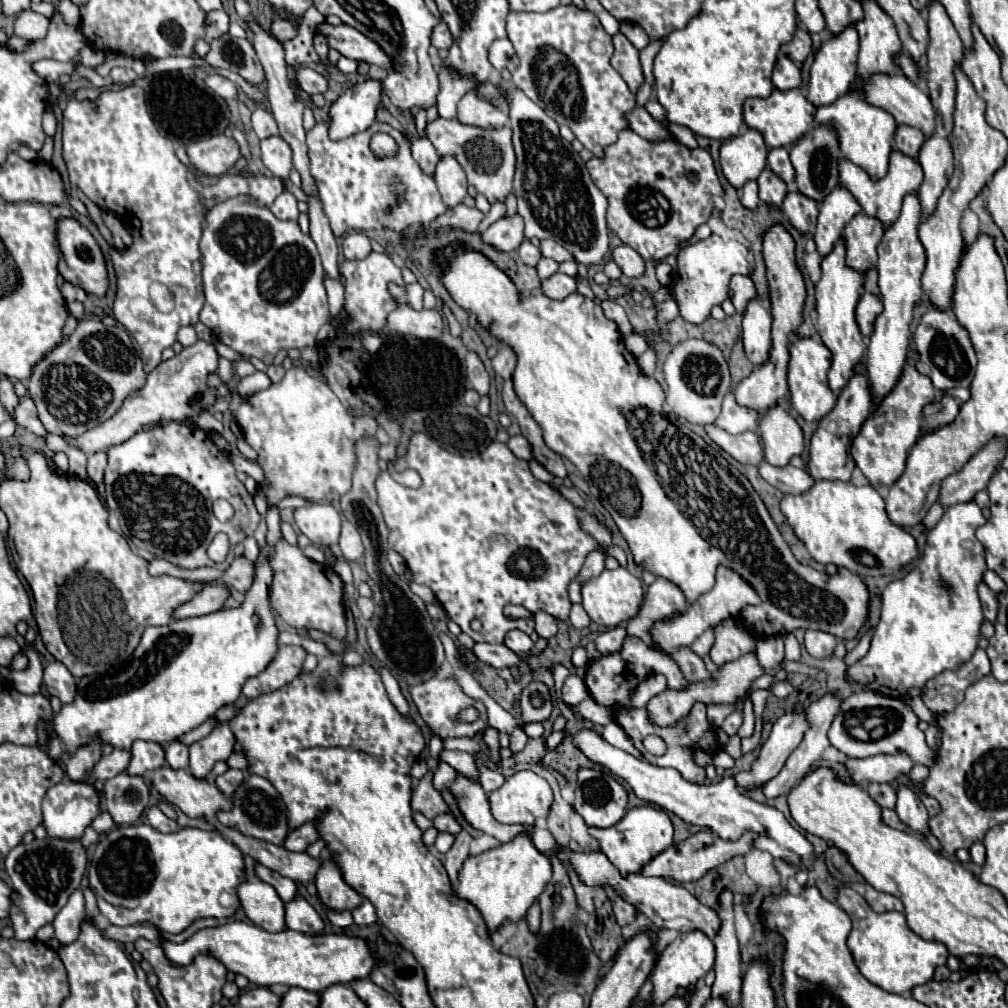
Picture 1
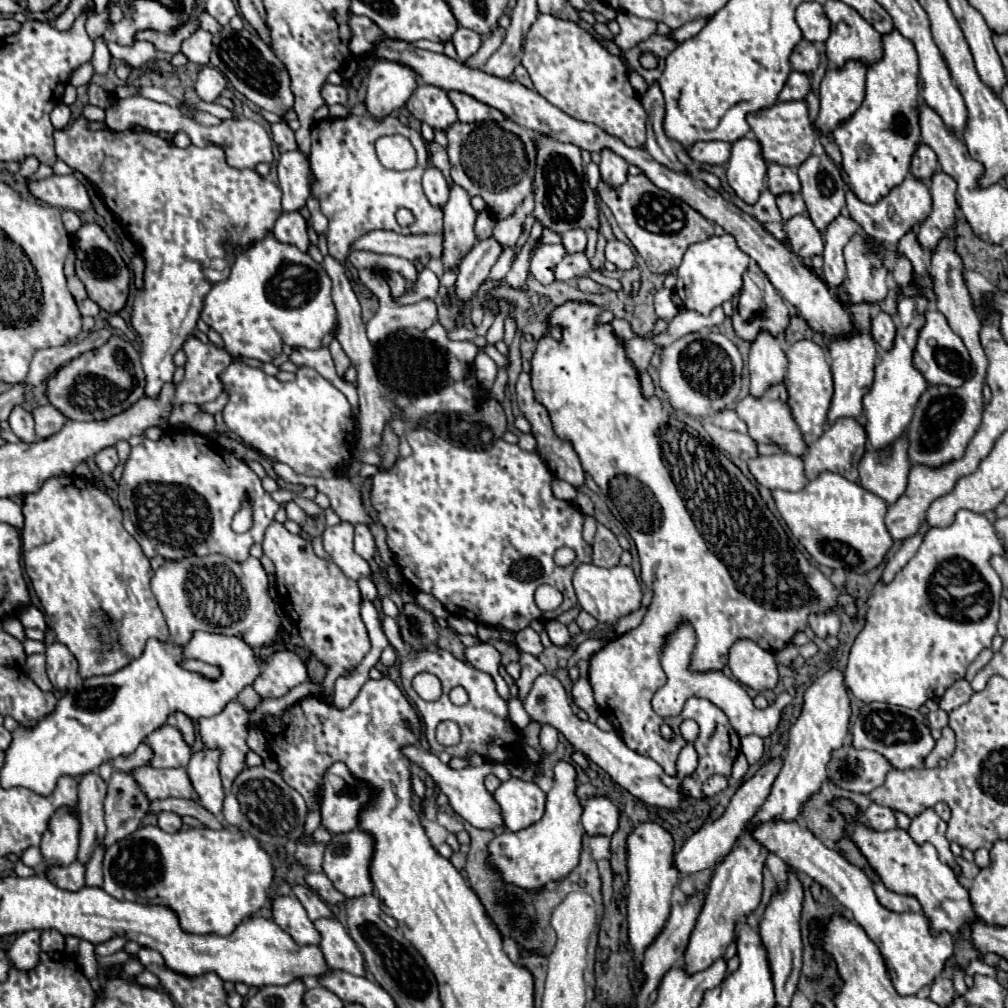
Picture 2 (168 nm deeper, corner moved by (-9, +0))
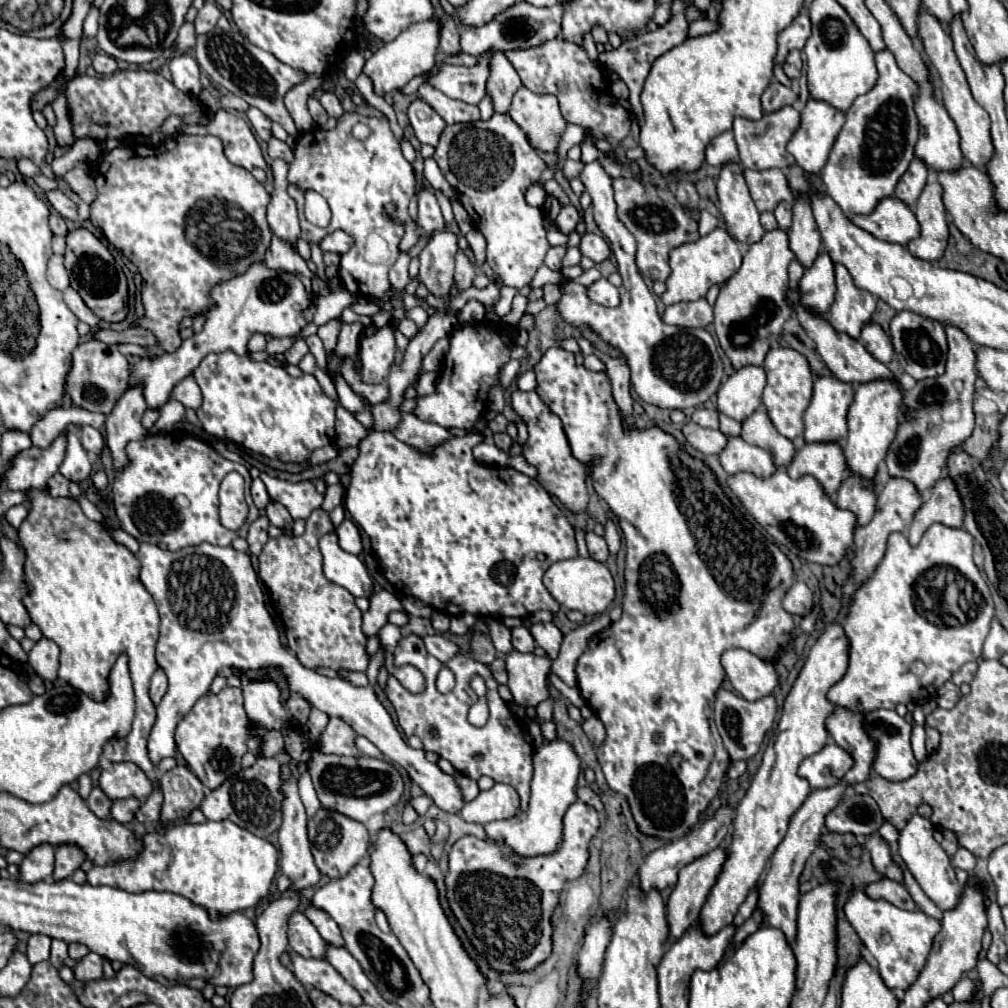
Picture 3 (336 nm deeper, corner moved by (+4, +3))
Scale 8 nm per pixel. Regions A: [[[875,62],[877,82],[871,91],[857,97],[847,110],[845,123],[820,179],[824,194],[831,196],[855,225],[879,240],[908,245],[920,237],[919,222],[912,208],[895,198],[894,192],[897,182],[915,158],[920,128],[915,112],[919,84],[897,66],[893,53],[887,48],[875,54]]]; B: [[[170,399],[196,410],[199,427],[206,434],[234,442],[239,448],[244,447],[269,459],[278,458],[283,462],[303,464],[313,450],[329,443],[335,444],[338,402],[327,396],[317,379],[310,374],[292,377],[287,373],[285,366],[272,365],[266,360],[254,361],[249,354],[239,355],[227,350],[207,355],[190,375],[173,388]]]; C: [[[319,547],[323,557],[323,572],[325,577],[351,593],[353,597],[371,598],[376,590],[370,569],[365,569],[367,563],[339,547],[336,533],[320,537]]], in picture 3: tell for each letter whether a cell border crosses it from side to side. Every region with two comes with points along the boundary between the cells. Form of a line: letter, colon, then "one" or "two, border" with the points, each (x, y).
A: two, border (893, 196), (885, 197), (869, 213), (854, 214), (850, 218)
B: two, border (191, 374), (202, 397), (202, 401), (196, 410)
C: one

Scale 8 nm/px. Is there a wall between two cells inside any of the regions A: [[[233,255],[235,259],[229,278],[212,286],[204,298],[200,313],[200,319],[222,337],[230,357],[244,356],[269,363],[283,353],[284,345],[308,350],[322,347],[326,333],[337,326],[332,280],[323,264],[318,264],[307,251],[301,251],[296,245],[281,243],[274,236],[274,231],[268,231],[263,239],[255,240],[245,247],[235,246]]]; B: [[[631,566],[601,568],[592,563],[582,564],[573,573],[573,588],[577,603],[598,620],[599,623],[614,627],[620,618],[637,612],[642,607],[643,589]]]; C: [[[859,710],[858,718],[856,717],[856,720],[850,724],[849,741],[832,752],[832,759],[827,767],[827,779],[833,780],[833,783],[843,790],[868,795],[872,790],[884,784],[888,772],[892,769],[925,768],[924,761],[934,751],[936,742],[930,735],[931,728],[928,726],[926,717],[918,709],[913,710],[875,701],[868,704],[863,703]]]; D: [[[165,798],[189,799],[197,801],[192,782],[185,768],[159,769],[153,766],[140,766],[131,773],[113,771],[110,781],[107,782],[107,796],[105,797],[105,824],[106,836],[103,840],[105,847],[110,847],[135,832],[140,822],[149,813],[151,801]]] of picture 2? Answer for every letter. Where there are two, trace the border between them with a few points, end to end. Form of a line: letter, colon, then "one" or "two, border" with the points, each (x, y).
A: one
B: one
C: two, border (849, 741), (858, 749), (877, 751), (893, 768)
D: two, border (131, 773), (140, 787), (150, 801)

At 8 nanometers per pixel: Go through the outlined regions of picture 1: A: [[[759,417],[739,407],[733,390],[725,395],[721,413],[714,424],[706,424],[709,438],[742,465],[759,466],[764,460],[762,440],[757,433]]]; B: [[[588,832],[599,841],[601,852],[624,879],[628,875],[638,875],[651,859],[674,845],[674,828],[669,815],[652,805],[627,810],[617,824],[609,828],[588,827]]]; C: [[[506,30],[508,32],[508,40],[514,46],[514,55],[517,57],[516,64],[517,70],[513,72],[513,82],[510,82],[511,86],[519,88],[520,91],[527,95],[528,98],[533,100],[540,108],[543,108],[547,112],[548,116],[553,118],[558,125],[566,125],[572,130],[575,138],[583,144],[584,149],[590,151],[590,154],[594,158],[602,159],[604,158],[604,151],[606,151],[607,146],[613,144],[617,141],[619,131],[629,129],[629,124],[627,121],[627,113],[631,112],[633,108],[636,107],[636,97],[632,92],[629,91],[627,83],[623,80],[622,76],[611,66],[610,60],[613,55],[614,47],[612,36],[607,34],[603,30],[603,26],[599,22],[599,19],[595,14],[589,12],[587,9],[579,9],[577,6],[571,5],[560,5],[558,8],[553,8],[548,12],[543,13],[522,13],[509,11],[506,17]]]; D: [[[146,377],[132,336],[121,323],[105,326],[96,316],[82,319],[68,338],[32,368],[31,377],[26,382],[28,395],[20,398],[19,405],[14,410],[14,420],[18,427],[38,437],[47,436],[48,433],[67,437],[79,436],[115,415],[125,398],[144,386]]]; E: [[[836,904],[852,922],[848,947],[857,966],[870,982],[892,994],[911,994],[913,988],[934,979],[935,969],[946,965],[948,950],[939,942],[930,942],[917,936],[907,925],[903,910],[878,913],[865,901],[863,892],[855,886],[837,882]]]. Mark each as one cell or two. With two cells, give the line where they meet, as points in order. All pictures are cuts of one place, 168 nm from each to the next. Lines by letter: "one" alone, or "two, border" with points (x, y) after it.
A: two, border (714, 424), (730, 433), (748, 430), (756, 431)
B: one
C: one
D: two, border (28, 394), (36, 407), (38, 419), (48, 432)
E: one

